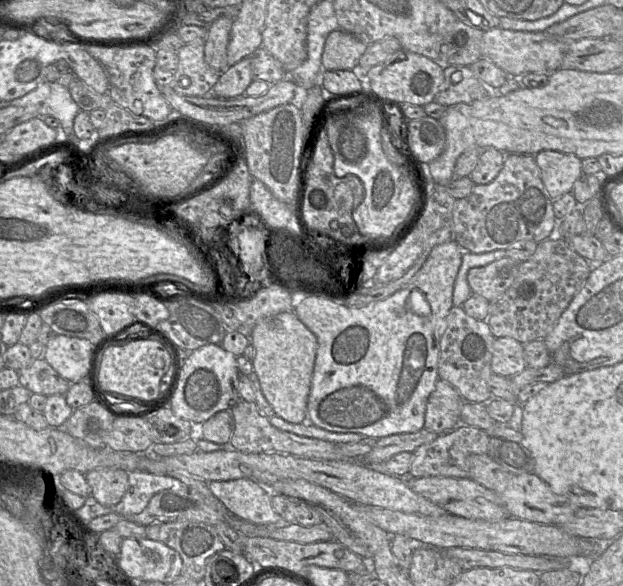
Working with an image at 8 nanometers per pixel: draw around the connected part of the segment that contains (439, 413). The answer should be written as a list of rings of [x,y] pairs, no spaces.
[[[439,379],[427,401],[424,428],[438,435],[451,431],[461,424],[460,415],[464,402],[454,386]]]

